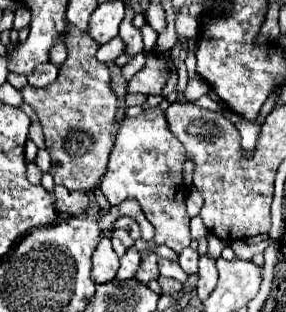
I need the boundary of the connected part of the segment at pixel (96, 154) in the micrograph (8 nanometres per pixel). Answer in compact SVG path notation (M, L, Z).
M69 27L69 37L65 41L69 57L61 65L59 77L43 89L25 87L21 93L43 125L55 183L65 185L67 189L91 193L99 189L99 183L107 173L119 99L111 87L111 71L107 63L95 59L99 43L77 27Z

